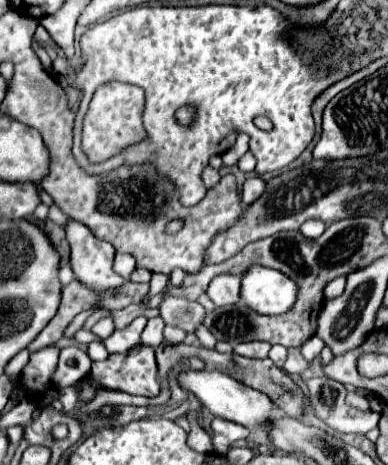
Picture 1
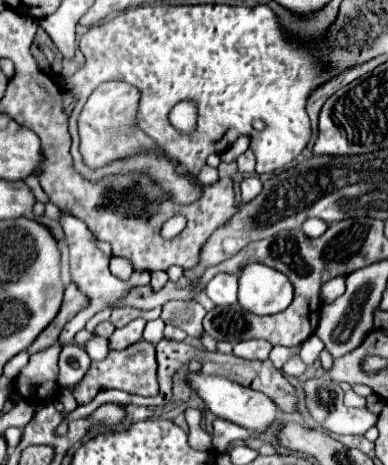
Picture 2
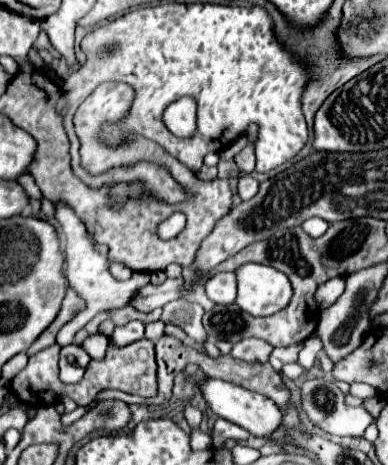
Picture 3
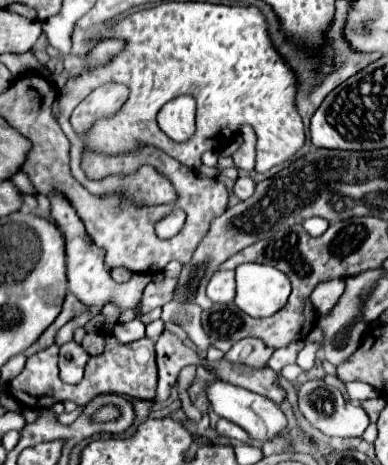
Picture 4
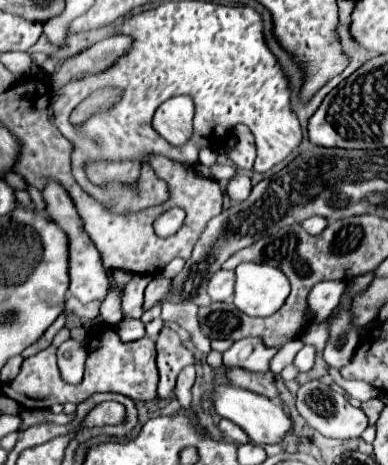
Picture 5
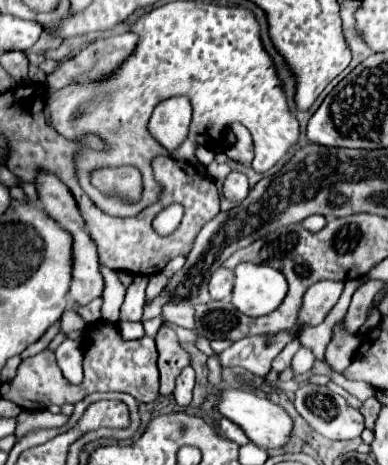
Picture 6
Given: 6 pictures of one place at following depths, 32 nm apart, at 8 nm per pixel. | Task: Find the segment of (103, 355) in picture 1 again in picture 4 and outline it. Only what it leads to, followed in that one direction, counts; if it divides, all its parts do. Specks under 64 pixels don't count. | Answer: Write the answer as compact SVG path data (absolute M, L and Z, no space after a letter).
M88 334L84 338L82 346L90 356L100 356L104 352L104 336L102 334Z

